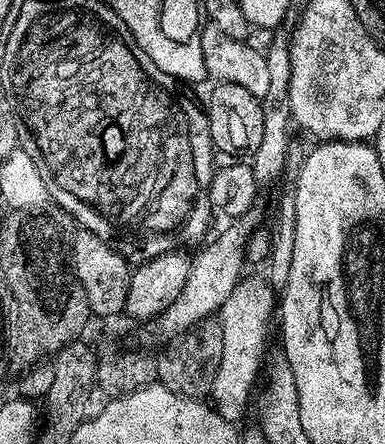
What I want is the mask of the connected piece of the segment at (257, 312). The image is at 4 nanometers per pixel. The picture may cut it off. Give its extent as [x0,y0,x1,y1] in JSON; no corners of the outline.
[211,279,277,423]

